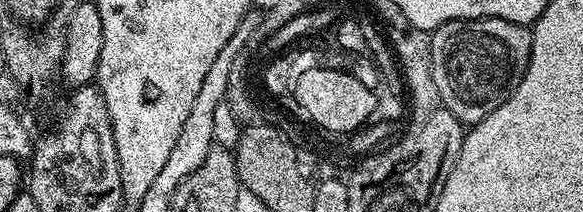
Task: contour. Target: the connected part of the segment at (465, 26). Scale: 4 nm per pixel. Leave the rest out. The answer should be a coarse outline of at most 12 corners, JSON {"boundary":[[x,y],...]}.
{"boundary":[[495,17],[433,30],[439,102],[483,121],[516,91],[532,32]]}

